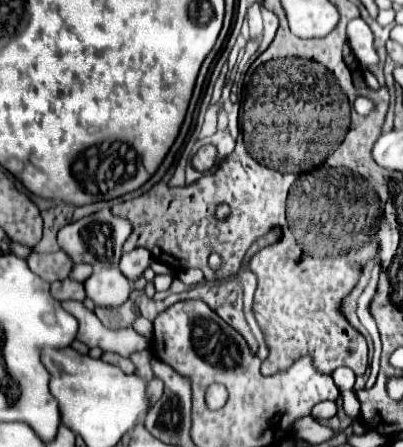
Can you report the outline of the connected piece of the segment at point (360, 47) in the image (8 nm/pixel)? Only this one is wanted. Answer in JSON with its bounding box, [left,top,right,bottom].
[347,17,375,51]

